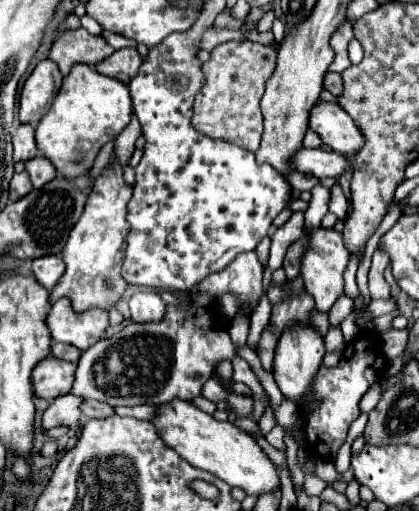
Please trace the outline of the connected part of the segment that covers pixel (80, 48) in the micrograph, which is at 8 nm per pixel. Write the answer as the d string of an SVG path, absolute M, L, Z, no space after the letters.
M85 28L65 30L53 42L49 58L59 66L61 74L67 76L75 62L85 62L95 66L95 62L105 60L115 50L107 44L103 36L93 36Z

